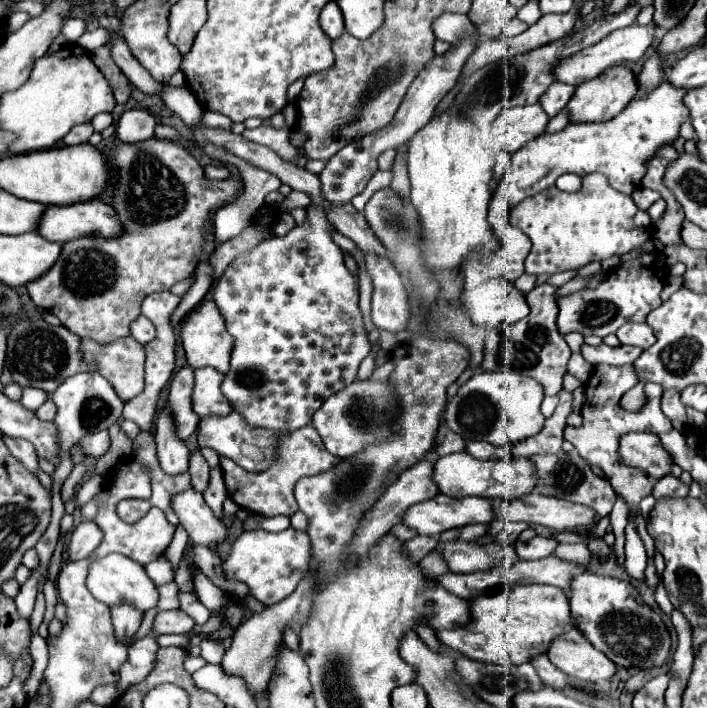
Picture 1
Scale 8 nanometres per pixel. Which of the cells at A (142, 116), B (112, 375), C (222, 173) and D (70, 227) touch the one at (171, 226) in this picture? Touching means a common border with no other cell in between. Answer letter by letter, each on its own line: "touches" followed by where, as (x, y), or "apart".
A: touches (136, 141)
B: touches (104, 343)
C: touches (213, 178)
D: touches (103, 237)

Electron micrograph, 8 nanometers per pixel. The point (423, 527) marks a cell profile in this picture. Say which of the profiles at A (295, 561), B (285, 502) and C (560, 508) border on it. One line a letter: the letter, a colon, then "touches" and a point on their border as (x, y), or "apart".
A: apart
B: apart
C: touches (494, 508)

